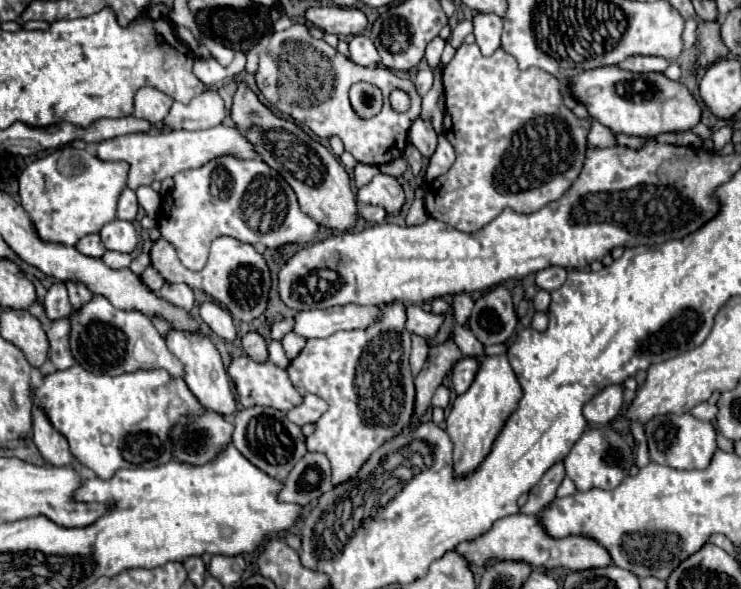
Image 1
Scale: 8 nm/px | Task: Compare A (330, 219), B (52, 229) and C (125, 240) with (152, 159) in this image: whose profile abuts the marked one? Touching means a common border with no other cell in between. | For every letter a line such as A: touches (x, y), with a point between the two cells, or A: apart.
A: touches (247, 139)
B: touches (115, 160)
C: apart

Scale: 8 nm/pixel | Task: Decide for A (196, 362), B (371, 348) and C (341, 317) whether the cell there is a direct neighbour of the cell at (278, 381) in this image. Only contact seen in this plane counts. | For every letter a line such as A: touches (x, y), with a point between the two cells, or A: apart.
A: touches (232, 385)
B: touches (293, 382)
C: apart

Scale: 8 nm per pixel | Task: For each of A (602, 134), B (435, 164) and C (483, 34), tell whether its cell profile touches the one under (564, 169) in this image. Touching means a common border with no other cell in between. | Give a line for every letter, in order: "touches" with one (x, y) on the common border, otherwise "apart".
A: touches (588, 133)
B: touches (453, 162)
C: touches (483, 54)

